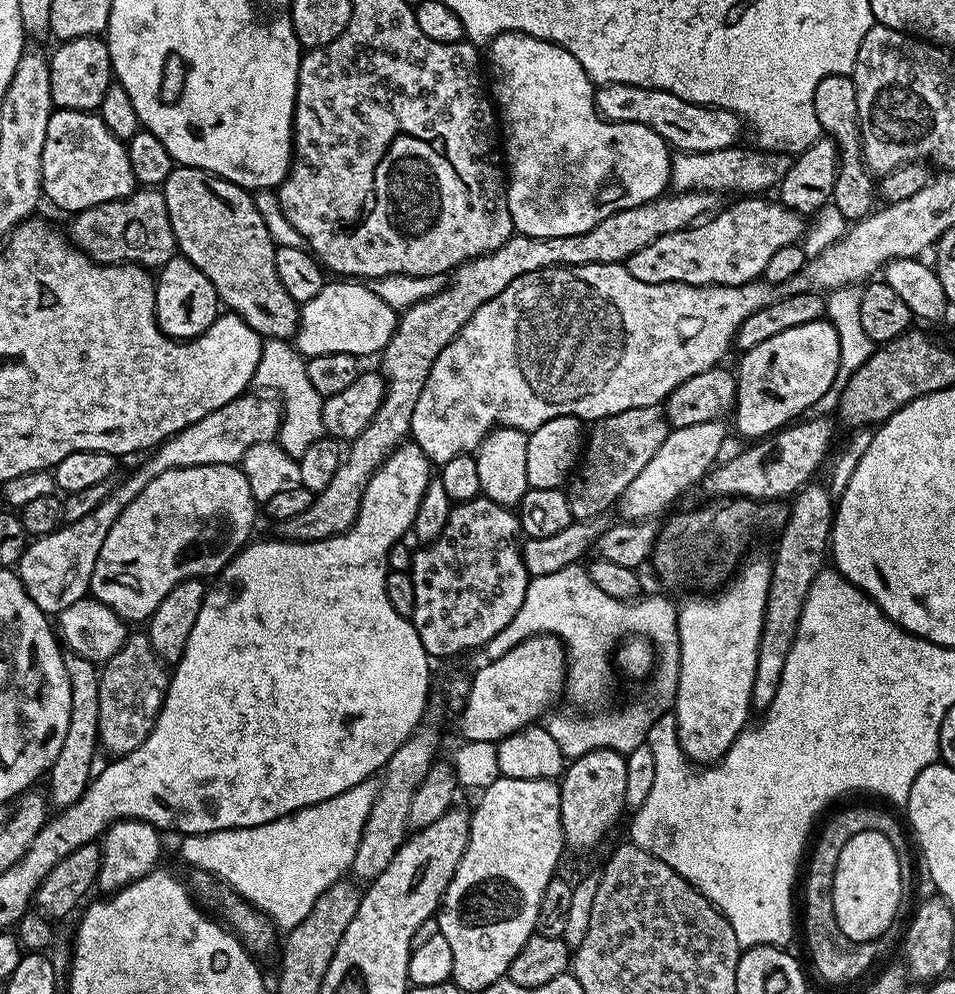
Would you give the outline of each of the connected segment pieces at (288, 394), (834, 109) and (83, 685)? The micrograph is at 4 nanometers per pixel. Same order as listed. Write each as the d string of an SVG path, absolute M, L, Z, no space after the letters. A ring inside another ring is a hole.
M263 341L254 384L255 387L260 387L257 389L267 390L272 394L280 392L282 419L278 443L286 450L286 454L290 454L290 458L300 460L309 446L314 446L314 442L325 439L326 433L322 422L325 397L320 396L318 390L314 390L313 384L310 383L310 374L306 374L305 357L301 356L289 341Z
M851 75L827 76L822 78L822 82L818 82L814 90L814 114L818 114L821 133L827 134L832 139L837 152L840 153L840 169L834 178L834 190L830 202L835 208L842 210L844 219L849 222L869 216L878 204L878 184L864 160L864 147L860 141L856 84Z
M64 652L66 678L70 678L70 722L66 725L66 738L58 758L52 760L52 767L46 773L51 805L56 808L68 807L88 789L94 775L92 763L96 760L100 735L98 734L98 686L100 674L97 665L73 652ZM55 805L55 806L54 806Z

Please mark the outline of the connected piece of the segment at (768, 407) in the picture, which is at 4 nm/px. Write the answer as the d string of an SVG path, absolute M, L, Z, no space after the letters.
M821 318L783 330L740 357L740 372L735 373L735 431L744 438L767 438L803 417L830 390L840 365L838 334L828 319Z

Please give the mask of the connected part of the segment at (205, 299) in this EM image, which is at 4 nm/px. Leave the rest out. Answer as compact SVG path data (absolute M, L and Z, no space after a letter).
M179 254L170 258L164 267L159 269L156 282L156 321L165 334L173 340L193 340L202 334L216 320L221 307L214 286L210 286L210 278L194 266L186 257Z

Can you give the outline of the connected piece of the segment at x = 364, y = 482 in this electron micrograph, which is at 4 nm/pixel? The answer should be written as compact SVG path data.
M715 192L665 194L645 204L615 212L614 215L598 222L598 226L594 226L590 231L582 234L570 234L562 238L538 238L537 236L514 234L506 243L498 246L498 250L488 252L485 256L479 256L473 260L467 260L460 265L451 273L450 279L445 283L442 291L414 306L403 309L399 313L394 334L382 353L382 359L384 359L382 375L386 381L384 400L378 406L374 418L368 423L366 430L362 430L362 434L358 434L358 438L347 445L346 455L341 459L338 470L330 481L330 486L326 490L315 493L310 502L310 507L302 510L302 514L298 514L298 518L279 521L275 525L275 535L281 540L291 540L297 544L309 544L310 542L325 540L331 536L341 536L343 532L352 527L352 523L358 518L362 494L366 490L370 478L376 473L378 466L382 466L384 459L393 450L405 443L406 437L411 433L414 406L422 394L422 386L426 386L426 378L430 378L430 366L438 358L438 354L442 354L444 347L464 329L468 319L483 304L490 302L498 294L502 294L502 290L506 290L506 286L510 286L510 282L514 282L514 278L534 270L570 264L618 264L626 262L635 252L642 250L642 246L648 246L658 237L677 232L683 228L691 228L693 224L703 221L709 214L715 213L718 208L716 200L718 200L718 196Z

